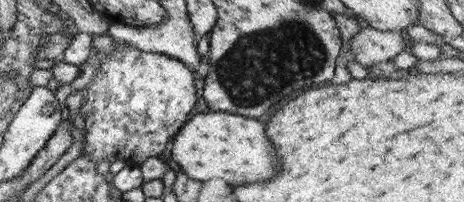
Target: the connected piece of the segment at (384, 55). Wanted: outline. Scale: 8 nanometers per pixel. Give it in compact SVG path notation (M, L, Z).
M371 26L359 28L359 32L349 40L353 59L365 67L392 61L399 52L407 51L407 46L400 32L373 29Z

